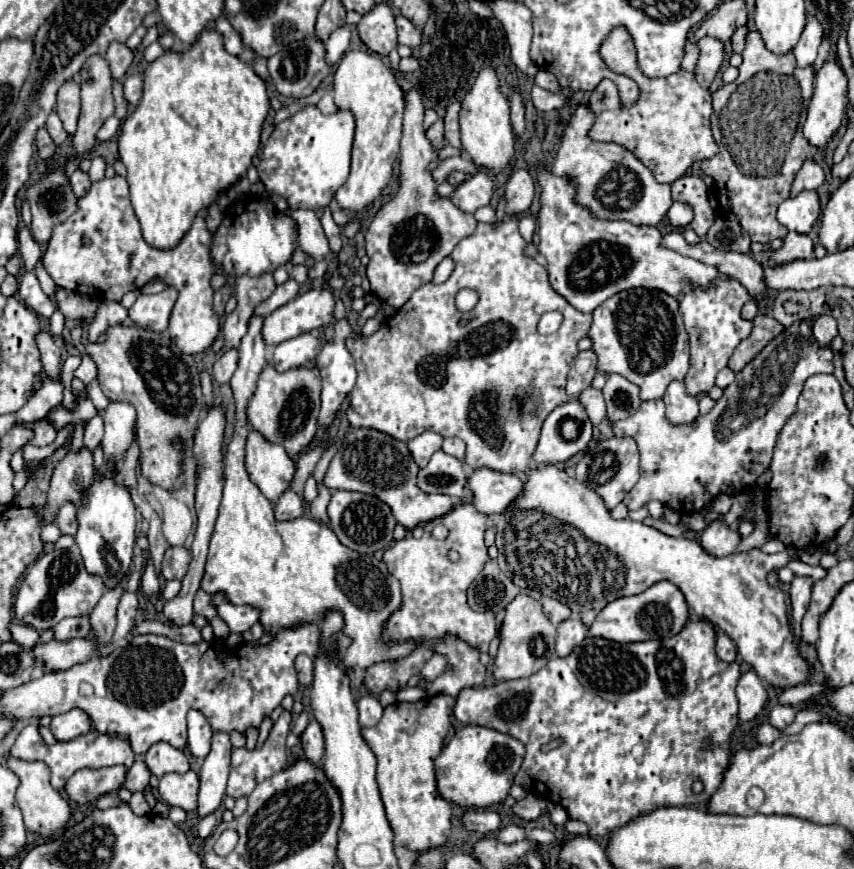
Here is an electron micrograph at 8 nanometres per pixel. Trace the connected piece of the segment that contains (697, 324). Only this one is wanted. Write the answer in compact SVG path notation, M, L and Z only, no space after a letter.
M718 275L708 287L694 287L680 297L680 313L690 337L690 371L684 377L688 395L698 397L708 393L714 387L716 375L728 365L734 349L752 333L752 321L740 315L746 301L748 291L728 275Z

